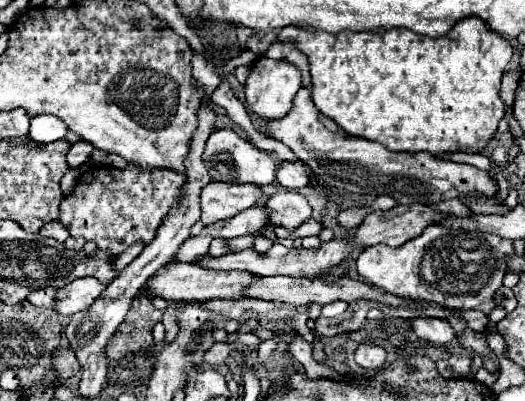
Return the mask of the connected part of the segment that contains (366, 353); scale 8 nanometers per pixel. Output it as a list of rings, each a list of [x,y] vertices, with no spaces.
[[[362,344],[356,354],[354,354],[358,366],[362,366],[366,372],[374,374],[378,372],[384,362],[386,362],[386,350],[380,348],[380,346],[374,346],[374,344]]]

